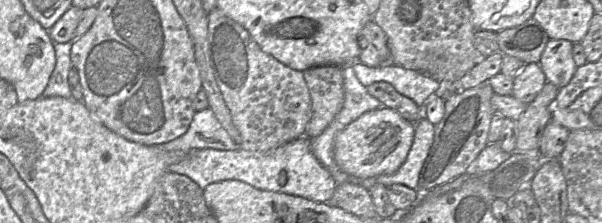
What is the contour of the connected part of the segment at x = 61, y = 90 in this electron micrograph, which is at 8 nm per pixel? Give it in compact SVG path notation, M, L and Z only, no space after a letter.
M54 43L56 65L41 97L72 98L71 88L68 82L68 73L72 67L70 52L72 43Z

